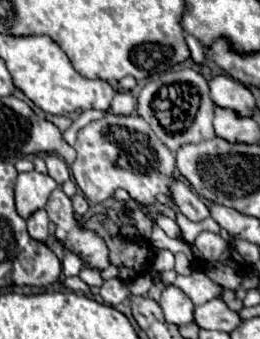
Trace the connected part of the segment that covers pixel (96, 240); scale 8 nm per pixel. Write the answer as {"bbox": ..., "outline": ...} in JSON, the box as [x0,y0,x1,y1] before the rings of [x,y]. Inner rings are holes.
{"bbox":[45,188,111,272],"outline":[[[61,188],[51,192],[45,210],[49,220],[55,224],[55,238],[63,244],[65,250],[79,254],[91,270],[101,272],[111,264],[105,240],[97,232],[87,230],[77,222],[71,200]]]}

